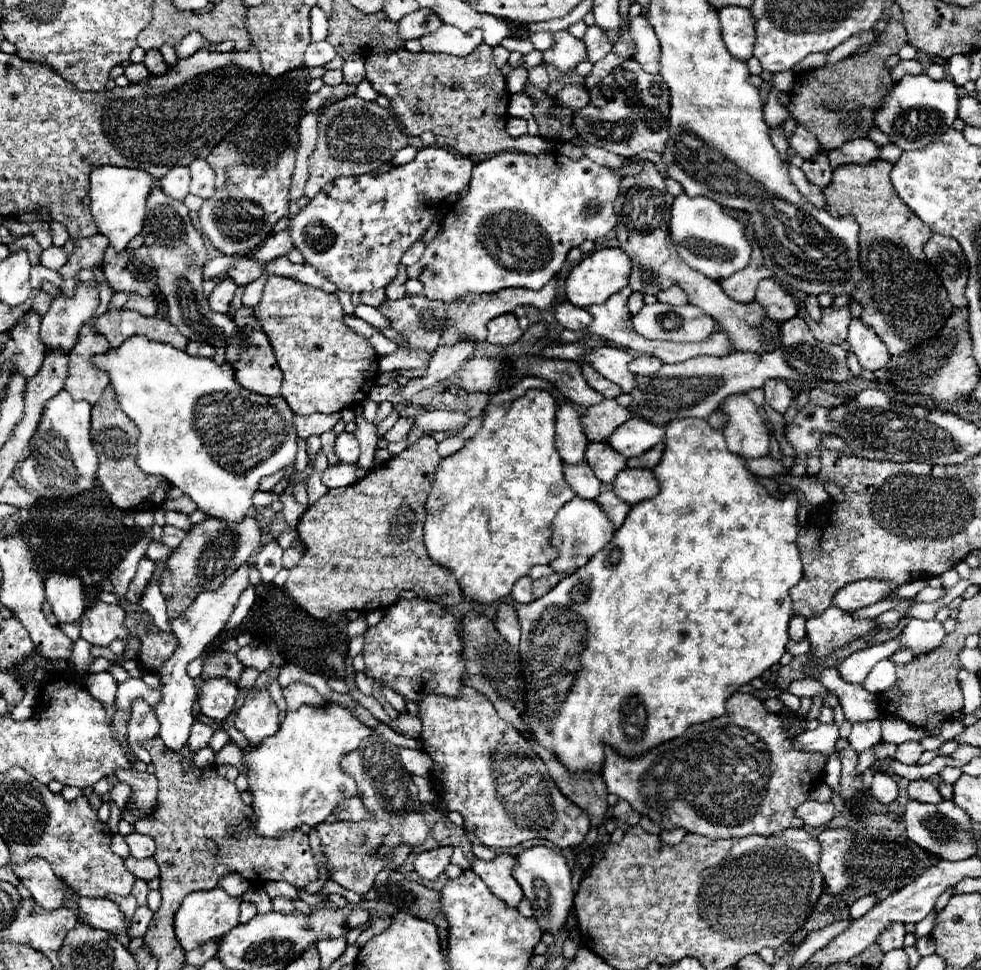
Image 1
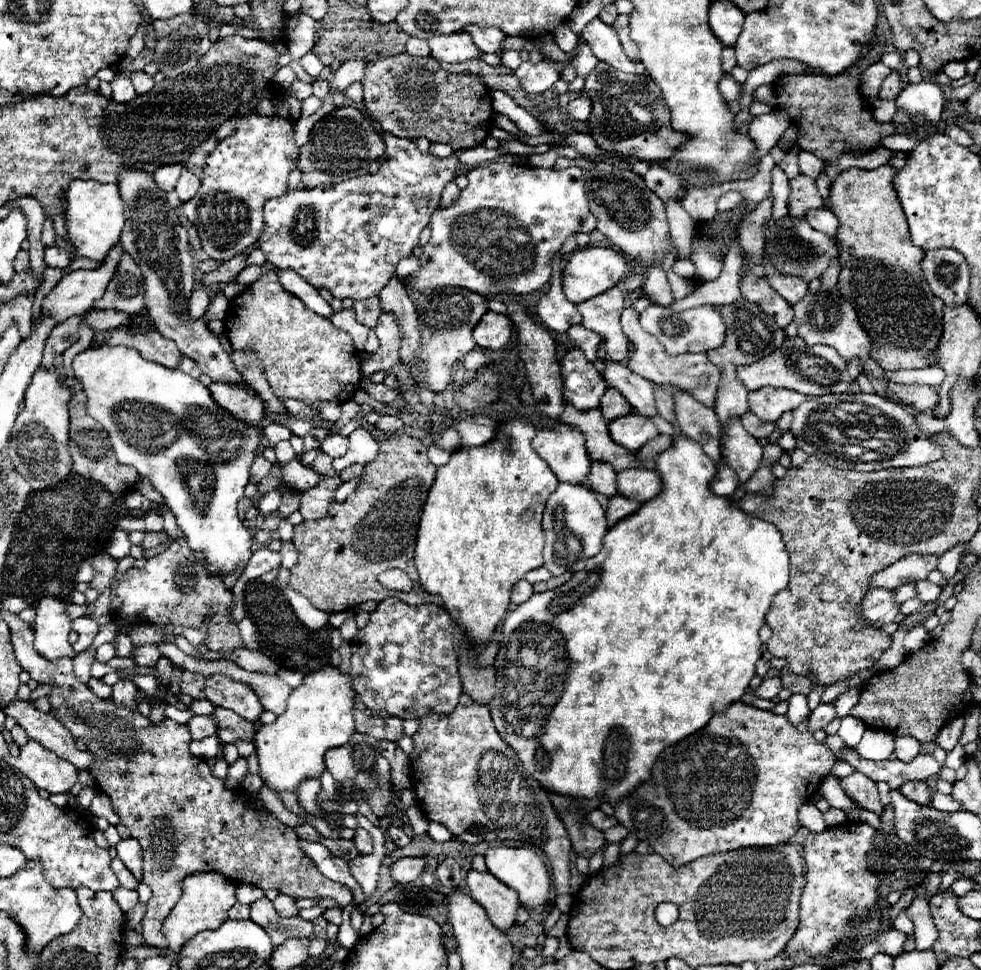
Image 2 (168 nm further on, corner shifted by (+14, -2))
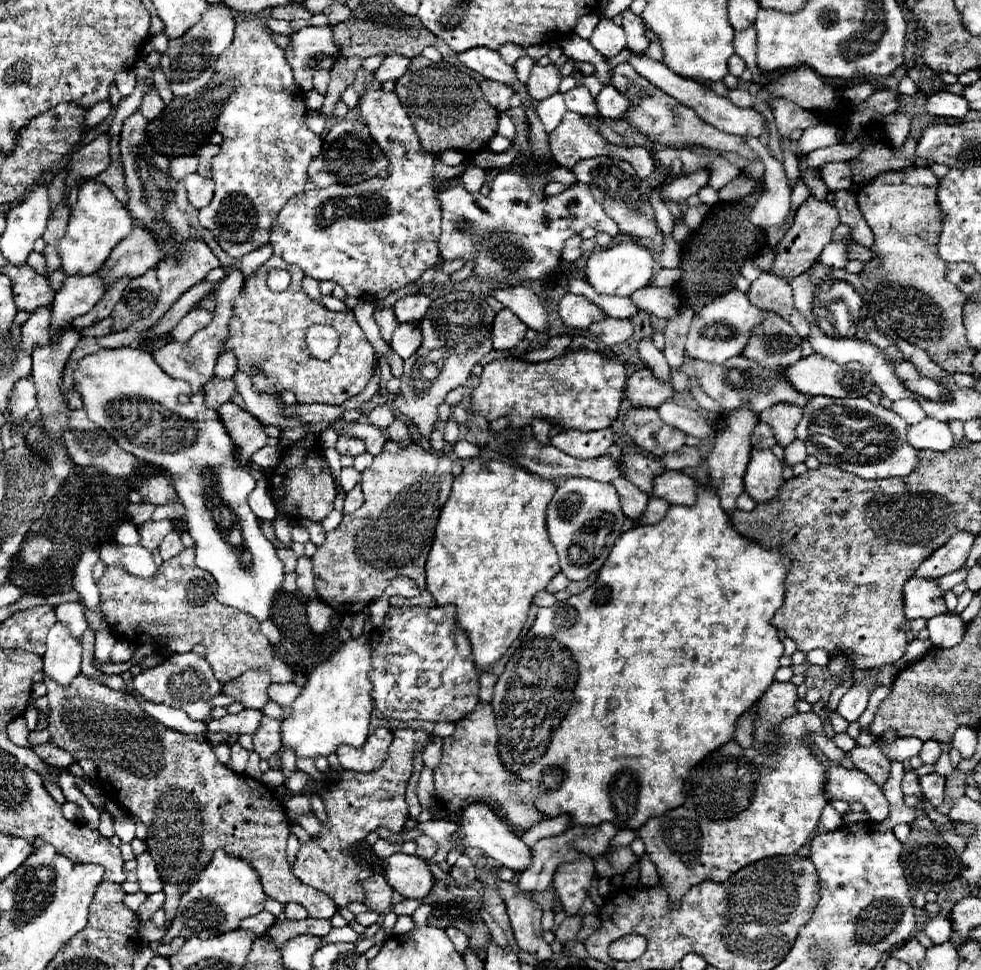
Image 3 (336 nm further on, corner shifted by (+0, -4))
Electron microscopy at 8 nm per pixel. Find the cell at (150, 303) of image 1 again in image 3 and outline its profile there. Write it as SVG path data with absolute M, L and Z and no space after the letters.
M105 318L101 322L95 322L87 330L83 330L83 336L105 336L105 334L111 332L111 324L113 324L111 318Z

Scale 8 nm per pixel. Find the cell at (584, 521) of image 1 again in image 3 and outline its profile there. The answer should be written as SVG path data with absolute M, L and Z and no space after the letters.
M567 478L559 482L547 506L547 534L559 554L561 572L569 580L585 580L589 574L597 572L605 564L615 540L621 536L623 524L625 514L611 482L605 484L591 478Z

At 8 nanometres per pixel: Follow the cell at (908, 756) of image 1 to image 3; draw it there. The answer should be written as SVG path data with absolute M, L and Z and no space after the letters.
M927 740L923 744L923 750L919 752L919 758L923 760L923 764L935 764L939 756L941 756L941 744L935 740Z

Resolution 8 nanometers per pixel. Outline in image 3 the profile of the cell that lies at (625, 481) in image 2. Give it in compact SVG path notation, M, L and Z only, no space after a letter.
M663 472L655 478L653 496L659 496L669 504L693 506L697 500L697 486L697 480L683 472Z

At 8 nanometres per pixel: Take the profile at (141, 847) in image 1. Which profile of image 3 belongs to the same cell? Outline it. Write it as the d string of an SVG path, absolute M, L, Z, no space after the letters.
M143 852L141 856L137 856L137 880L145 894L153 894L163 888L163 882L159 878L159 872L149 852Z

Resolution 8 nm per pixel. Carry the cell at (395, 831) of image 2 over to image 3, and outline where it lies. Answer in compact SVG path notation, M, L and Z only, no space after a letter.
M429 836L417 838L417 844L419 844L417 854L419 854L423 860L431 860L431 858L435 856L435 852L439 850L439 844L437 844L433 838L429 838Z

